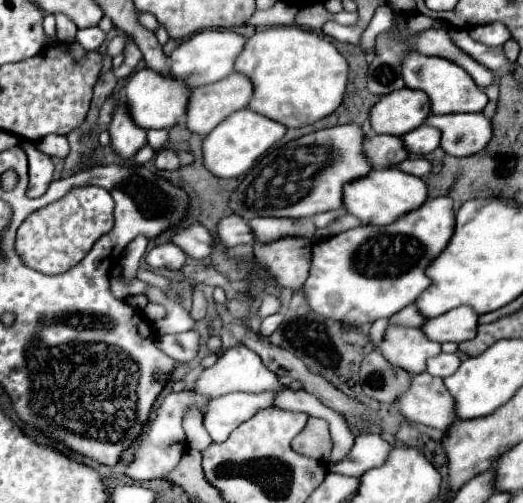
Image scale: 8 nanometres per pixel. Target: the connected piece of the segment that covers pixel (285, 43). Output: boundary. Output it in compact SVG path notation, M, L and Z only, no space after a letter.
M269 27L247 39L235 59L235 71L253 83L249 109L285 127L305 127L331 115L343 101L347 61L335 45L301 27Z

